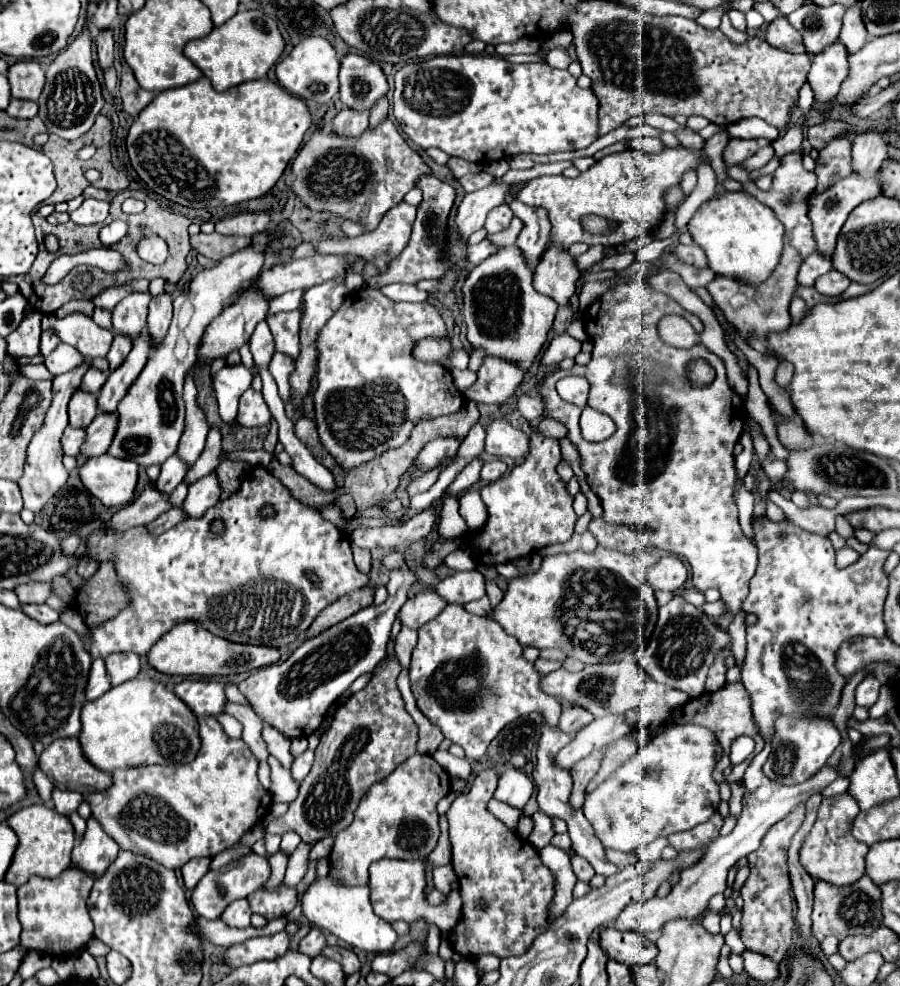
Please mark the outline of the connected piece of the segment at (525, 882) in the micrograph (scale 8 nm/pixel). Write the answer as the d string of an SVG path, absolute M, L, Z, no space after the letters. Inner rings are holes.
M496 769L482 771L468 795L462 793L446 813L450 825L452 867L462 895L462 919L448 933L448 941L456 953L468 959L488 953L498 959L522 955L538 935L550 929L548 917L554 895L552 871L540 861L540 855L530 841L516 835L486 811L486 803L492 799L496 783ZM478 901L486 901L488 907L482 911Z

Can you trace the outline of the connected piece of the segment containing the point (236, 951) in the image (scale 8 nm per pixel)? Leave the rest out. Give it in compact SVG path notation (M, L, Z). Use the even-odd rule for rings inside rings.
M284 931L270 935L270 937L256 937L256 939L248 939L246 943L240 945L232 945L226 955L224 961L226 965L230 965L232 969L240 967L240 965L248 965L248 963L256 963L262 959L276 959L280 955L284 955L290 949L292 943L292 935Z

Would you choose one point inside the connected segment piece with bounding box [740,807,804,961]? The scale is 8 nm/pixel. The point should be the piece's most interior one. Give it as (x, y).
(767, 916)

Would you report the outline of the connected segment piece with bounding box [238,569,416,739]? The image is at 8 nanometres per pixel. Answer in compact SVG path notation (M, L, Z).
M412 569L392 571L386 585L388 599L382 605L368 605L352 617L328 627L320 635L306 639L284 663L274 663L252 671L238 685L238 689L262 723L274 727L286 739L312 735L324 721L330 705L344 695L354 679L372 671L386 657L392 623L408 599L408 589L412 583L416 583Z

